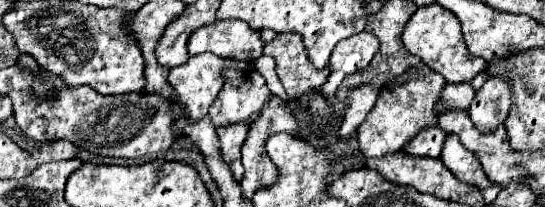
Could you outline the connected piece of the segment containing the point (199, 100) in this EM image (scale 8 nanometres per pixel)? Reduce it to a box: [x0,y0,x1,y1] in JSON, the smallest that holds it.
[169,53,247,121]

